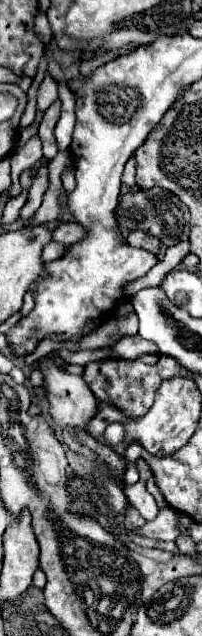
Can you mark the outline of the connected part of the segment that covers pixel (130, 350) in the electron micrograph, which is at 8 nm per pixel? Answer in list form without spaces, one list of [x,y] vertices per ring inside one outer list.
[[[134,335],[134,337],[124,337],[118,343],[114,343],[112,353],[116,359],[136,359],[142,355],[158,353],[158,347],[152,341],[146,341],[140,335]]]

